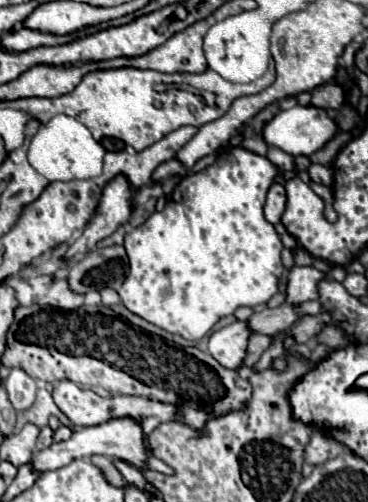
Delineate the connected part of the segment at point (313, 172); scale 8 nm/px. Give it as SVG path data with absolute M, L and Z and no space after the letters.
M311 164L311 166L307 168L307 174L309 174L309 178L311 178L313 182L331 186L331 168L321 166L321 164Z

